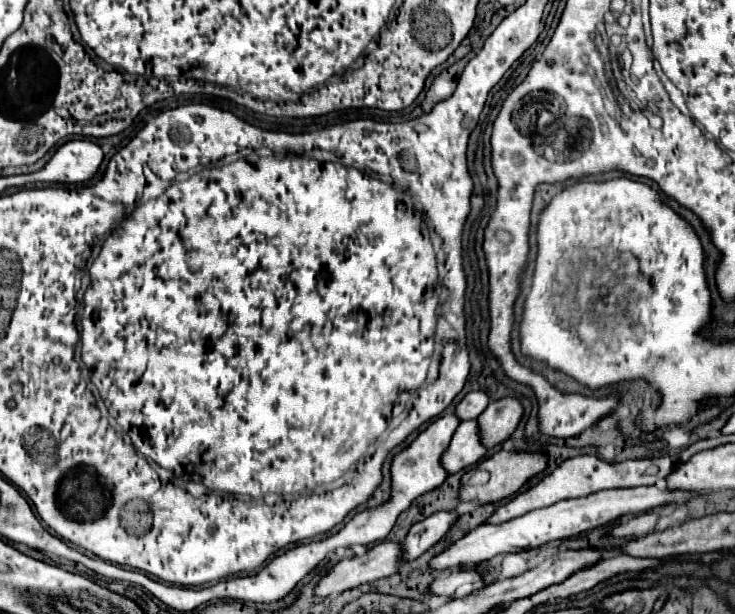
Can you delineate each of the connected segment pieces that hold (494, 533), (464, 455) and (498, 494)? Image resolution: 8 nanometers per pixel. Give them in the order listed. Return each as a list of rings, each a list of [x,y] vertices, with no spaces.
[[[651,485],[651,487],[631,487],[631,489],[607,489],[607,491],[593,493],[589,497],[559,501],[551,507],[535,509],[535,511],[515,517],[511,521],[497,523],[497,525],[485,523],[485,525],[469,531],[463,539],[455,541],[449,549],[445,549],[435,559],[431,559],[431,569],[453,569],[457,565],[471,565],[471,563],[487,561],[487,559],[493,559],[495,555],[533,549],[533,547],[539,547],[543,543],[549,543],[555,539],[571,539],[571,537],[587,533],[595,527],[613,523],[621,515],[647,511],[647,509],[653,509],[653,507],[665,505],[665,503],[685,501],[689,497],[693,497],[693,495],[687,495],[687,491],[675,493],[675,491],[667,491],[667,489],[659,489],[657,485]]]
[[[475,419],[461,421],[451,439],[451,449],[447,449],[443,455],[443,465],[447,467],[447,471],[457,473],[465,467],[477,465],[481,459],[485,459],[485,455],[487,447],[481,441],[479,423]]]
[[[499,451],[493,457],[487,457],[481,461],[477,467],[473,467],[469,473],[463,475],[461,479],[461,499],[471,501],[479,499],[481,503],[491,503],[491,501],[501,501],[513,497],[529,479],[535,475],[543,473],[547,469],[547,453],[527,453],[527,451]]]

